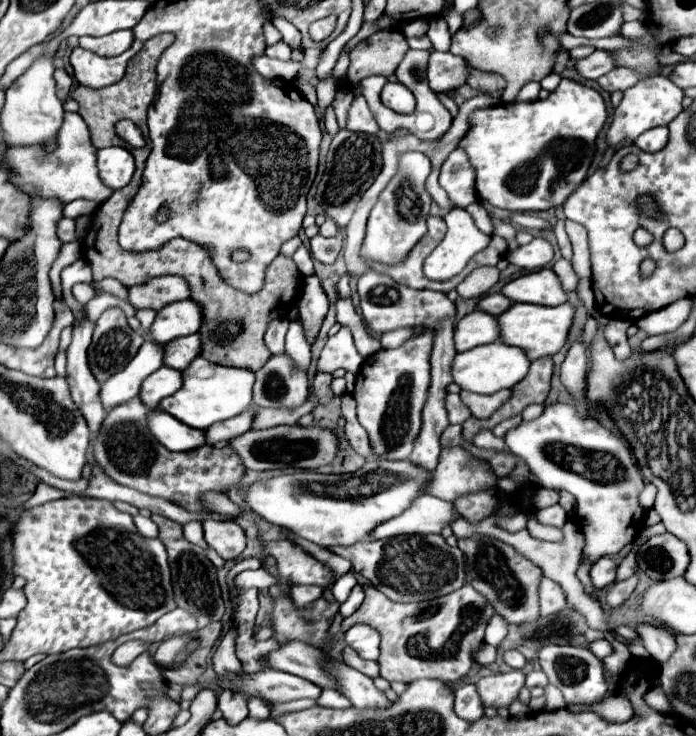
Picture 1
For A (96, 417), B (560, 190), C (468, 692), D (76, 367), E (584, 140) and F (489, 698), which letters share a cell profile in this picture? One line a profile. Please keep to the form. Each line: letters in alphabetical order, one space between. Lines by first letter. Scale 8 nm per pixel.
A D
B E
C
F

